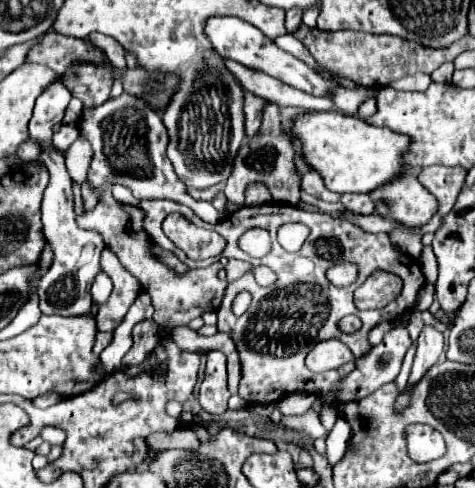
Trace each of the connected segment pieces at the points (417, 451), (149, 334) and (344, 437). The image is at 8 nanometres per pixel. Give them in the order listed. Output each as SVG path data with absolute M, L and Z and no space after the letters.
M416 424L408 428L408 454L417 462L440 458L446 452L444 438L430 426Z
M142 320L134 326L132 336L134 336L134 346L126 352L126 356L122 358L124 366L134 366L140 364L152 350L154 346L160 342L158 336L158 326L152 328L152 324L156 324L154 320Z
M337 419L326 439L326 454L329 464L334 467L344 456L351 427L344 419Z

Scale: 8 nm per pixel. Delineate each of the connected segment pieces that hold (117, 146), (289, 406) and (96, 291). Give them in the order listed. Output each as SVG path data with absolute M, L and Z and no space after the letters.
M122 94L120 98L108 100L98 108L88 108L82 112L78 128L94 150L94 160L88 172L88 182L92 186L104 188L104 184L122 184L130 188L138 200L174 200L192 208L202 220L212 224L224 218L224 214L220 214L210 202L198 202L188 196L186 186L178 182L172 162L166 156L166 126L162 124L162 118L154 114L154 110L142 104L142 100L130 94Z
M298 392L298 394L290 394L290 396L286 396L286 398L278 404L282 416L304 414L310 406L312 406L312 394L308 394L308 392L306 392L306 394L302 394L302 392Z
M104 272L98 274L98 278L94 280L92 290L90 290L90 294L92 294L92 304L94 304L94 306L102 306L102 304L110 298L110 292L112 292L112 280L110 280Z

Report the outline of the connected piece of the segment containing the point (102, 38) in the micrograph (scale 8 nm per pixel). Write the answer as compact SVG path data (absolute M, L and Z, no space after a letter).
M94 32L88 38L106 52L106 56L110 58L110 62L114 66L118 66L118 68L124 68L126 66L126 62L124 62L124 48L114 38L110 38L106 34L100 34L100 32Z

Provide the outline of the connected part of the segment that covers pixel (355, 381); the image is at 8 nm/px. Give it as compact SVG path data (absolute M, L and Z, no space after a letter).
M394 326L382 340L382 344L374 346L366 356L362 356L362 360L356 360L356 370L346 376L346 380L342 380L342 384L336 384L330 392L330 396L338 398L340 402L350 402L350 400L360 400L366 398L370 394L374 394L380 386L392 382L402 366L402 360L406 356L406 350L412 346L412 338L408 334L408 330L404 326Z

